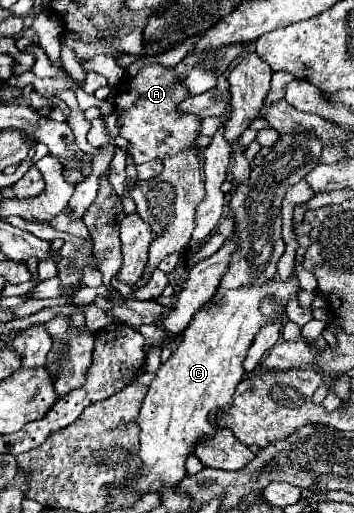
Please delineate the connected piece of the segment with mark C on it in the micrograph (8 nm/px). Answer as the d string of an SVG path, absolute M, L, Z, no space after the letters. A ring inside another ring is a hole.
M291 278L289 282L277 280L263 286L243 286L239 290L227 292L221 304L213 302L209 308L203 306L185 330L183 344L175 350L169 360L157 370L157 378L151 382L145 394L137 418L139 426L139 476L125 490L127 494L143 496L151 492L153 482L163 482L177 486L185 476L185 460L193 454L201 440L213 438L217 430L217 418L209 420L209 414L219 416L227 412L233 400L233 392L241 382L245 370L243 360L255 334L269 320L261 314L259 306L265 296L271 296L277 304L287 304L293 294L297 294L299 282Z

